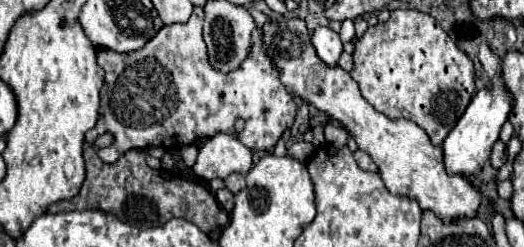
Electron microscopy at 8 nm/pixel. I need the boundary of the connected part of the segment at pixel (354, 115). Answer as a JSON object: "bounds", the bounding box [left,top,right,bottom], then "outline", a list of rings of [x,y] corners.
{"bounds":[262,17,480,221],"outline":[[[282,17],[262,25],[262,47],[280,73],[282,85],[302,101],[314,105],[330,119],[338,121],[356,139],[358,149],[366,151],[378,165],[378,175],[394,195],[410,195],[418,199],[422,209],[430,209],[450,221],[454,217],[476,217],[480,207],[480,191],[462,175],[448,175],[442,161],[442,147],[430,143],[428,133],[410,119],[390,119],[378,113],[358,89],[358,83],[342,67],[326,65],[310,41],[304,19]]]}

